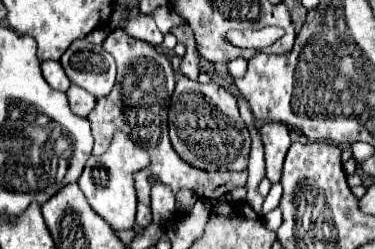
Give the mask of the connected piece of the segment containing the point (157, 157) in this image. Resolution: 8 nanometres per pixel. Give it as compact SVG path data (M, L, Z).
M114 30L104 40L104 50L108 50L116 64L118 64L118 78L112 92L96 100L94 110L88 114L88 120L92 122L92 134L94 134L94 154L98 144L102 144L102 134L114 134L114 130L124 130L128 136L138 144L144 146L150 152L152 166L136 174L136 196L138 202L150 206L150 178L160 180L162 184L168 184L174 192L180 188L190 188L202 198L214 198L220 194L228 194L234 188L246 186L248 172L204 172L188 166L176 152L172 150L172 144L168 140L168 102L176 84L174 70L164 54L158 54L154 46L148 46L142 40L136 40L128 36L124 30Z

